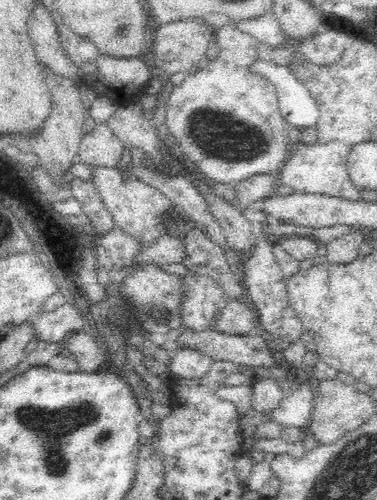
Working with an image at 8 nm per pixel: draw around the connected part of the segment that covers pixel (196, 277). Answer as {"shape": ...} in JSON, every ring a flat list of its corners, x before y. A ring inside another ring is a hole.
{"shape":[[187,274,183,277,181,324,189,331,211,330,208,324,227,301,224,286,218,281,203,274]]}

